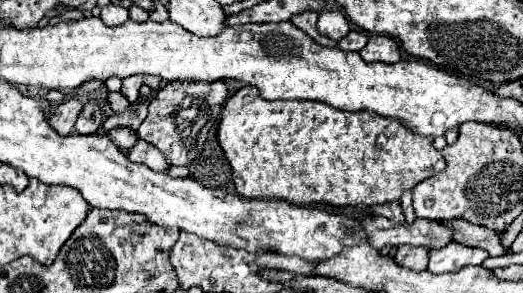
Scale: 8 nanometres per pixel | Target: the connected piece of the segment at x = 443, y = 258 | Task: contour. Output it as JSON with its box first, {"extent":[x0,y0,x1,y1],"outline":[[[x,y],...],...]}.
{"extent":[429,242,489,274],"outline":[[[449,242],[439,250],[429,250],[429,272],[443,274],[443,272],[457,272],[465,266],[479,266],[483,260],[489,258],[489,252],[481,248],[459,246],[457,242]]]}

